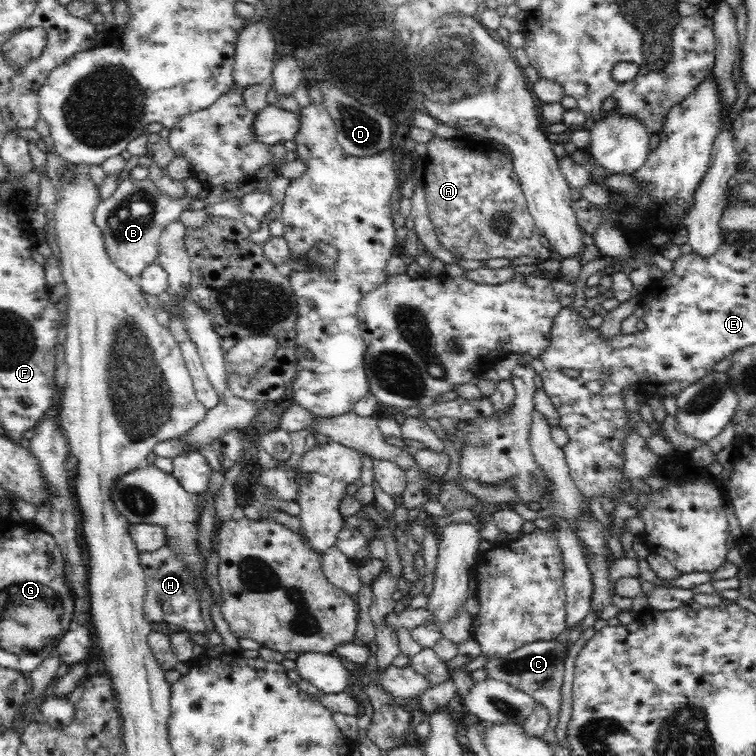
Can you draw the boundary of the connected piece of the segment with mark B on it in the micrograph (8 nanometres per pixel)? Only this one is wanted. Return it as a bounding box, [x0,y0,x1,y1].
[93,175,194,280]

